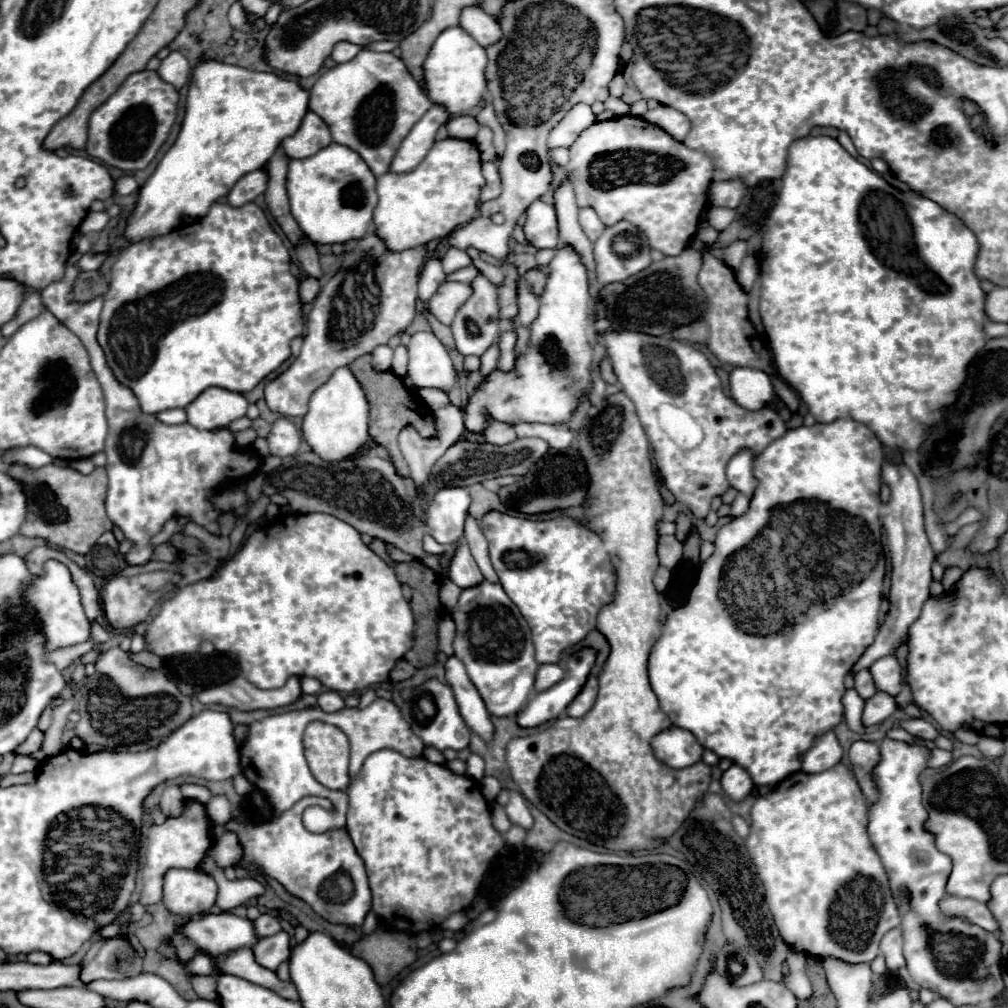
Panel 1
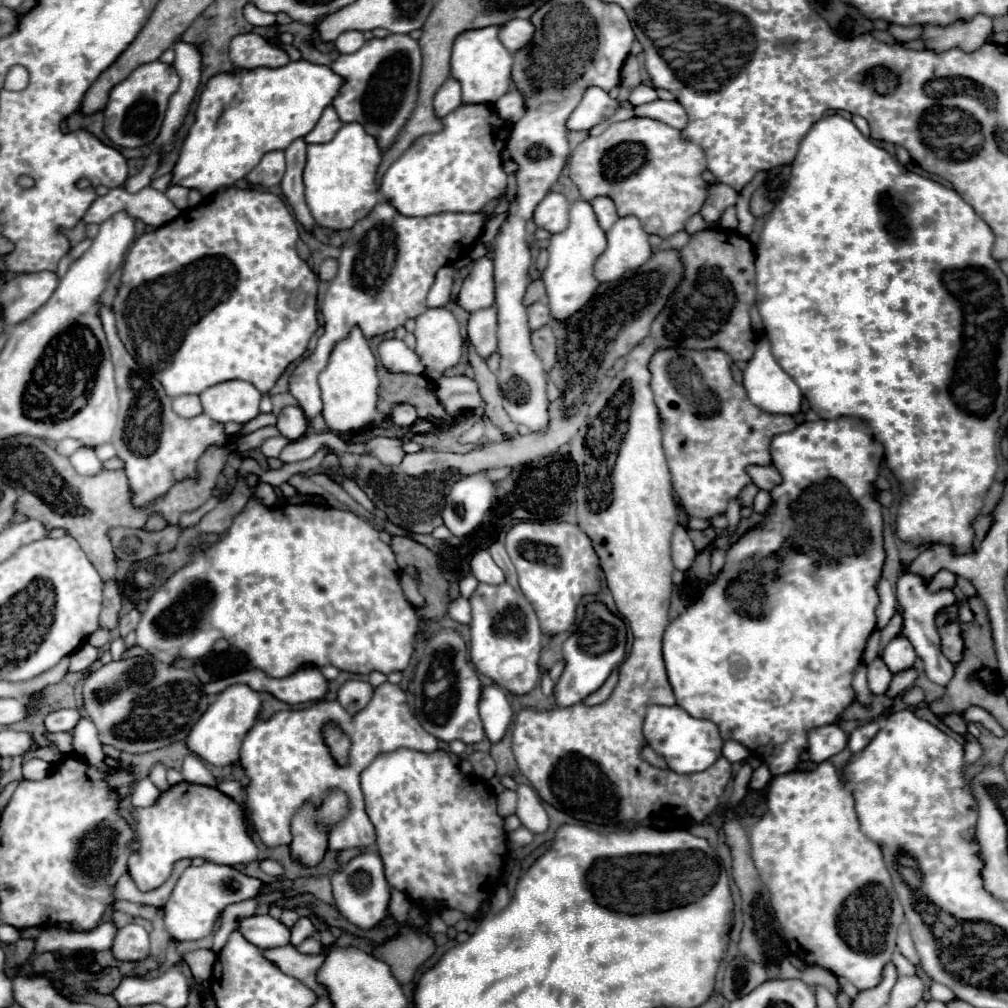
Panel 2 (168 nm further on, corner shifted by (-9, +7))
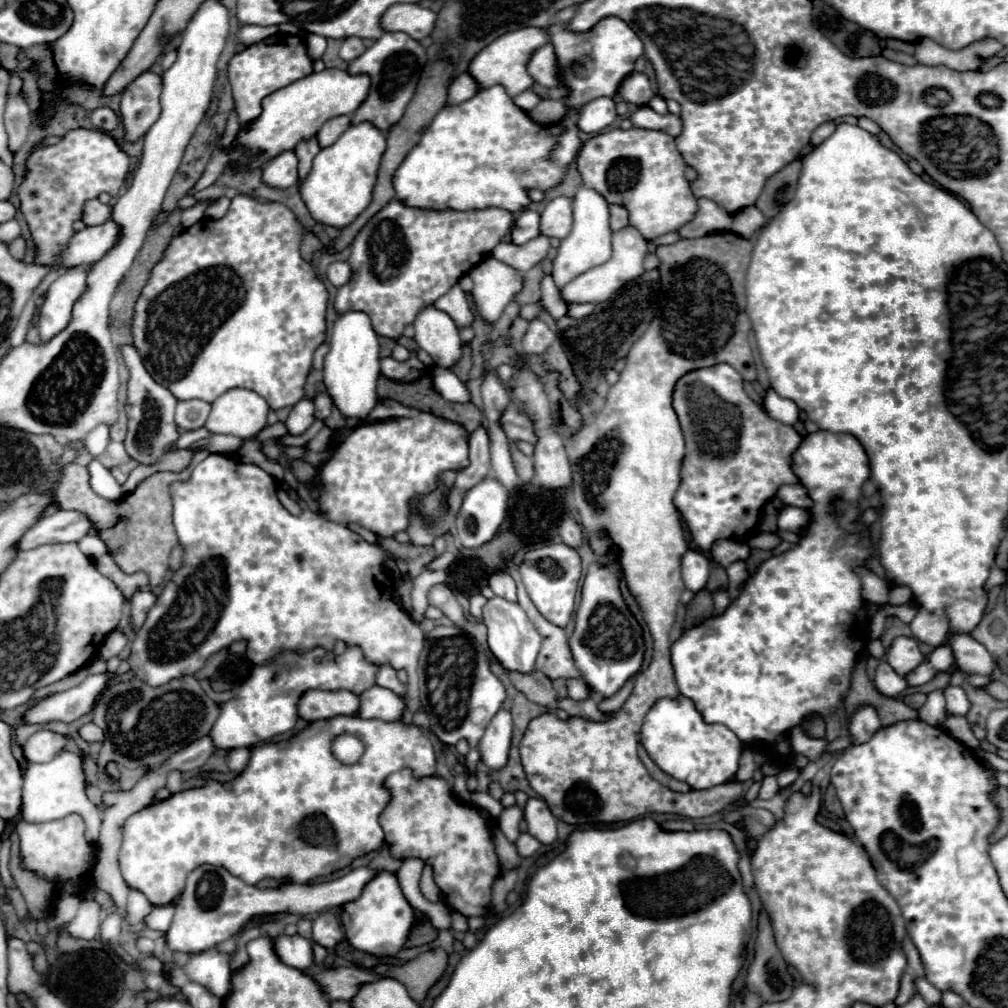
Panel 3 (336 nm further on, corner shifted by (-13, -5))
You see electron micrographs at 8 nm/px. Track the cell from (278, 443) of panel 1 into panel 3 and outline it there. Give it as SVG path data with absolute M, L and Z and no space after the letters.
M300 399L288 419L286 419L286 427L290 435L302 435L310 425L314 423L314 403L310 399Z

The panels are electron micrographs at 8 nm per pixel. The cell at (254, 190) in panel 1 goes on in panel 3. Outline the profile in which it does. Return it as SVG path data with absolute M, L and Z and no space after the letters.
M286 151L274 159L270 159L262 167L262 183L266 183L272 189L288 189L298 183L298 173L296 173L298 159L294 151Z

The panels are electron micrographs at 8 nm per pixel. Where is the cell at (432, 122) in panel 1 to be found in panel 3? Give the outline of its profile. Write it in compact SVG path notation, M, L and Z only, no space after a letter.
M464 73L464 75L458 75L452 85L448 87L448 99L446 99L446 105L460 105L464 101L468 101L474 93L476 93L476 83L474 79Z

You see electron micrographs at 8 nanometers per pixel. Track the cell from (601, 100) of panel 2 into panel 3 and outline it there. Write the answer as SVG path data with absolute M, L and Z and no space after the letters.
M598 97L586 103L578 115L578 129L584 133L600 133L616 121L614 101L608 97Z

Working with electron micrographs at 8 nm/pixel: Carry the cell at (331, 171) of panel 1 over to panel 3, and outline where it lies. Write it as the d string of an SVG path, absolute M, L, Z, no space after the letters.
M358 123L350 125L332 147L320 149L314 157L310 175L300 183L302 201L318 223L344 229L368 207L384 147L386 135L382 131L378 131L372 123Z

